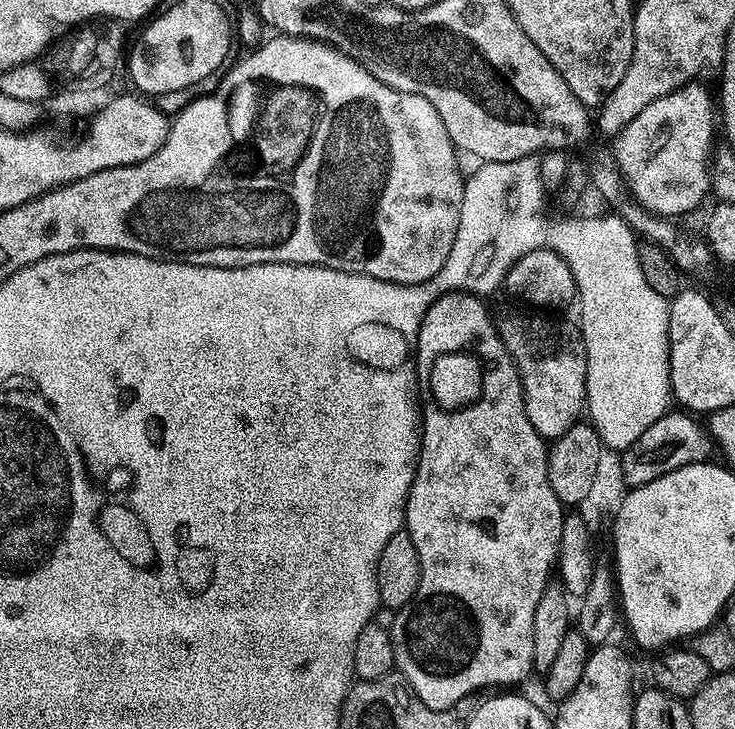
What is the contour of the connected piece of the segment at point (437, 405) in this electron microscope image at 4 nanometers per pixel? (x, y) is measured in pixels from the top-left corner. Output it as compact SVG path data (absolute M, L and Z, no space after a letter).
M447 292L440 296L426 310L416 339L416 383L418 400L422 405L422 427L420 430L420 456L416 459L414 482L408 491L408 501L404 507L404 522L410 538L414 538L414 546L418 550L418 558L422 566L422 578L418 582L418 594L410 598L405 608L399 609L390 623L396 668L399 675L407 680L416 697L426 706L434 710L453 708L459 700L479 693L479 688L492 688L495 684L516 684L534 669L534 610L538 600L548 589L558 564L560 543L562 542L562 526L566 515L565 505L561 504L558 494L554 494L554 486L550 486L548 477L548 449L544 437L534 430L530 418L526 414L524 387L516 369L516 363L506 350L500 337L497 321L492 321L488 308L479 295L471 292Z

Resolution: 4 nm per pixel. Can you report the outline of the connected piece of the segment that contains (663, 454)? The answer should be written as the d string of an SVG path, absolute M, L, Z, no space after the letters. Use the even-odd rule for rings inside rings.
M669 410L665 412L634 446L623 449L622 469L625 482L632 488L642 486L646 482L654 482L654 478L662 478L662 474L670 474L670 470L678 470L687 464L702 464L709 459L714 450L714 440L711 435L699 424L695 415L684 410Z

